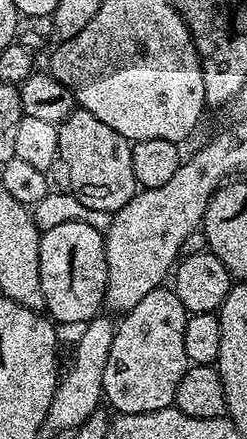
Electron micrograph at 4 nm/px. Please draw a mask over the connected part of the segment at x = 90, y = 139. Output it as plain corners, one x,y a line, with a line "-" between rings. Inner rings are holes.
75,109
58,126
59,161
68,173
67,189
86,208
115,212
120,210
138,192
134,176
132,143
123,138
110,124
102,124
89,110

